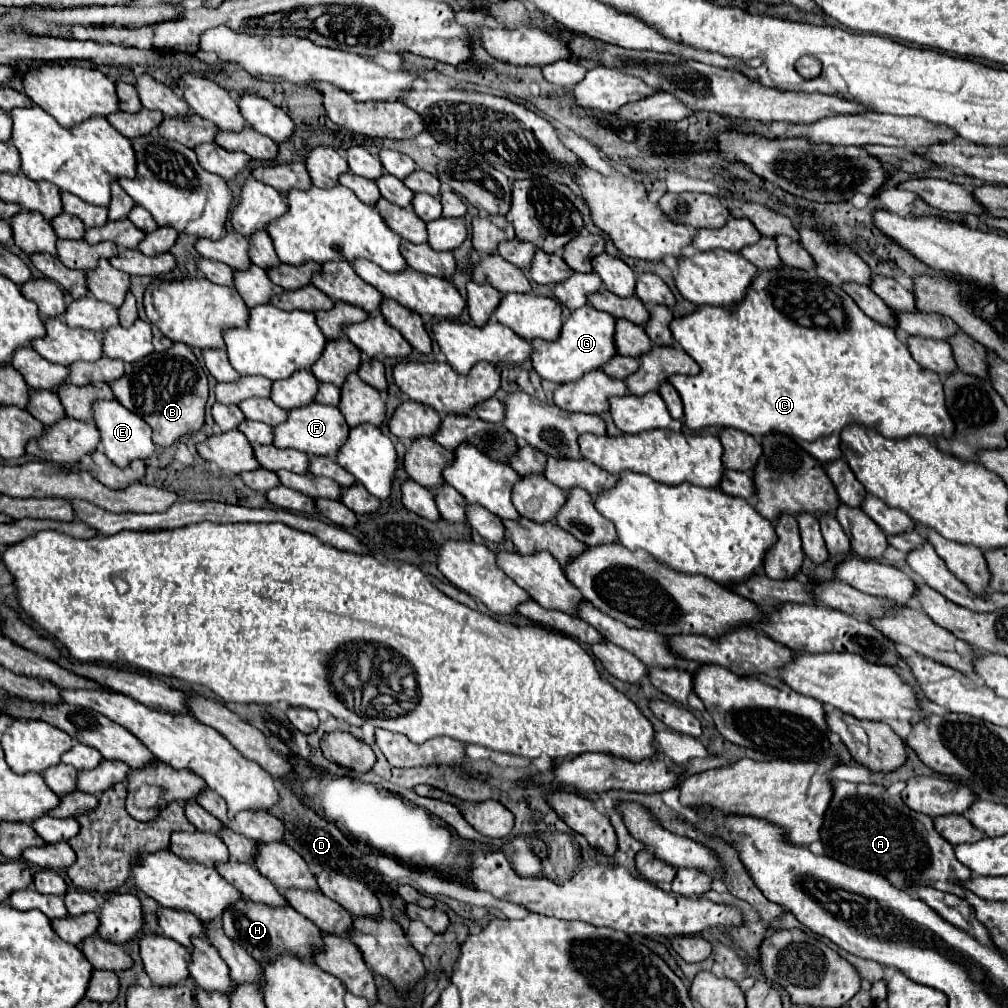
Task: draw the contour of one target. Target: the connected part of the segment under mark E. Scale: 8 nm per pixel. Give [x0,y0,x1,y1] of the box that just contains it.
[92,400,156,466]

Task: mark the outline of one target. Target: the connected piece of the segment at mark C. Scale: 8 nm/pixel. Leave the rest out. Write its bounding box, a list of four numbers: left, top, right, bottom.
[668,264,952,464]

